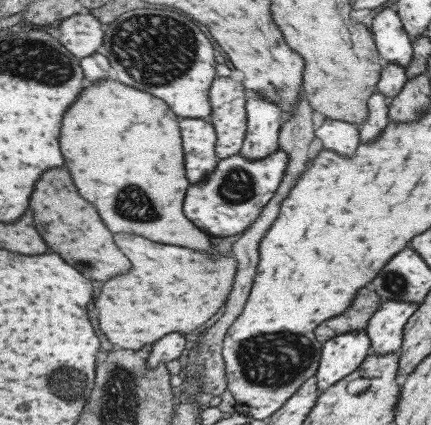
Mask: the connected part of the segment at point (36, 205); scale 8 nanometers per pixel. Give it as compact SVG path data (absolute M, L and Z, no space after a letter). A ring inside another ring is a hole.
M65 168L45 170L33 184L29 196L29 206L33 212L33 226L51 252L57 252L69 266L87 276L89 280L109 280L115 274L129 270L127 258L111 240L111 232L101 224L95 208L77 196L71 178Z

